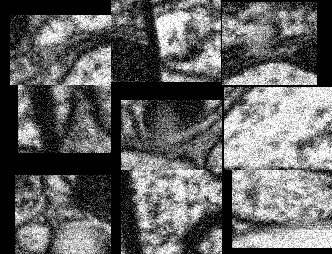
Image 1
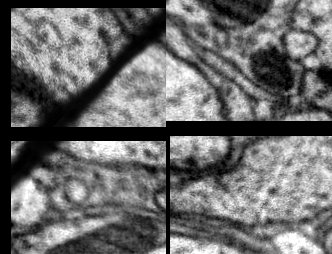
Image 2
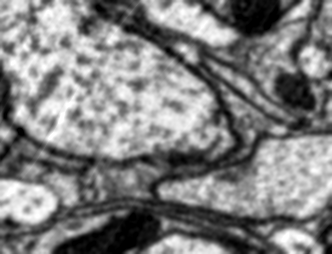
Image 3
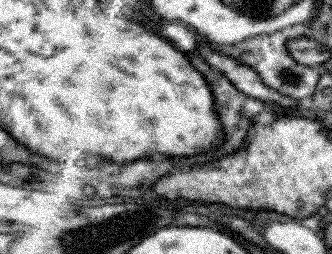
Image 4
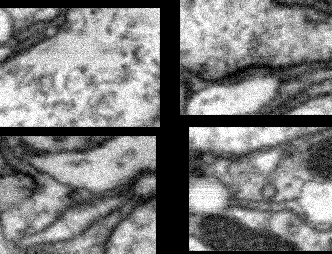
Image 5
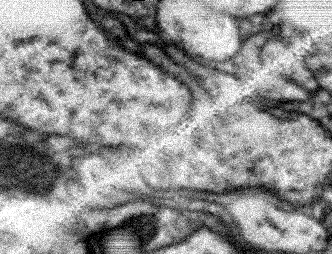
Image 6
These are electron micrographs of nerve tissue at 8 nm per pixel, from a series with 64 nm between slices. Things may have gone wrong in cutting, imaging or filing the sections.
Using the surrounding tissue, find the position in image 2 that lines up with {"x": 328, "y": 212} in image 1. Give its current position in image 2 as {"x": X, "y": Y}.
{"x": 235, "y": 215}

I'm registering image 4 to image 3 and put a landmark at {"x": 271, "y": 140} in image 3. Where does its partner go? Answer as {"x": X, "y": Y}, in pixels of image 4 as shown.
{"x": 263, "y": 132}

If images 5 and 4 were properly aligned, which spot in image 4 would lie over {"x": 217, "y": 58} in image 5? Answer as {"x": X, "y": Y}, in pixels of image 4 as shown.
{"x": 289, "y": 192}

